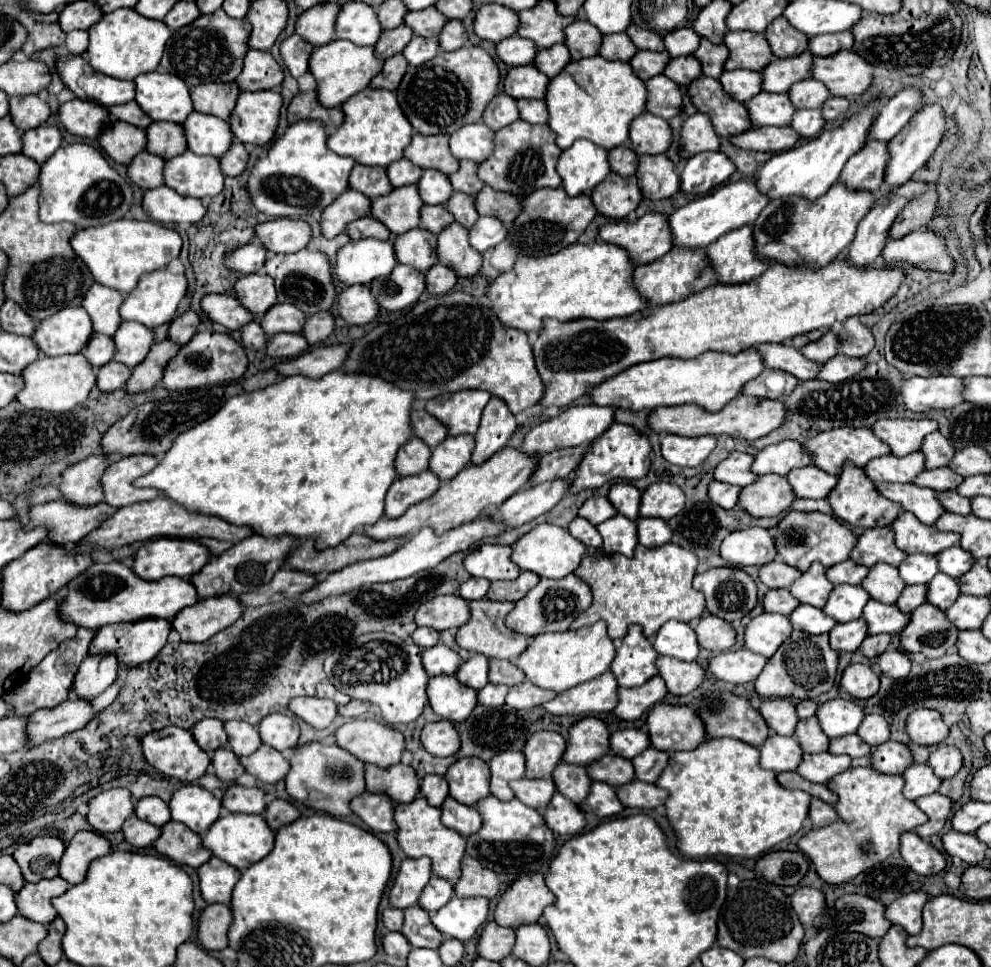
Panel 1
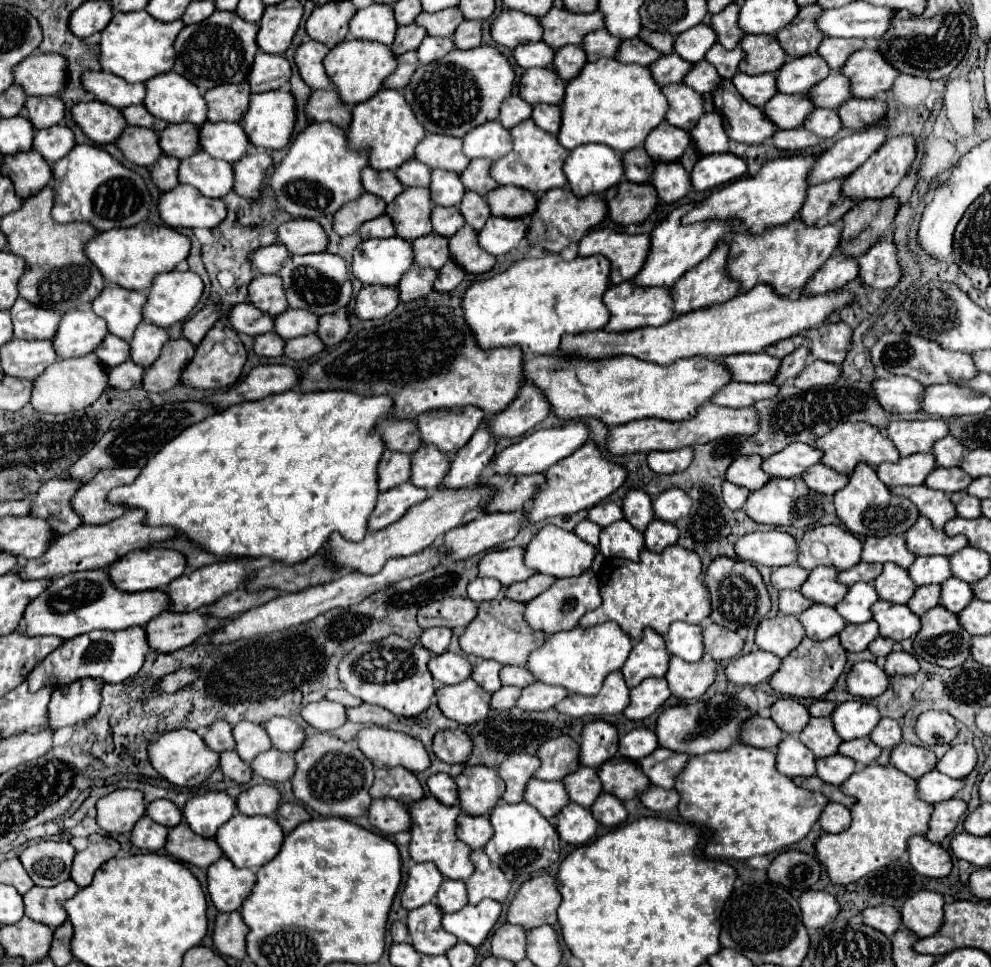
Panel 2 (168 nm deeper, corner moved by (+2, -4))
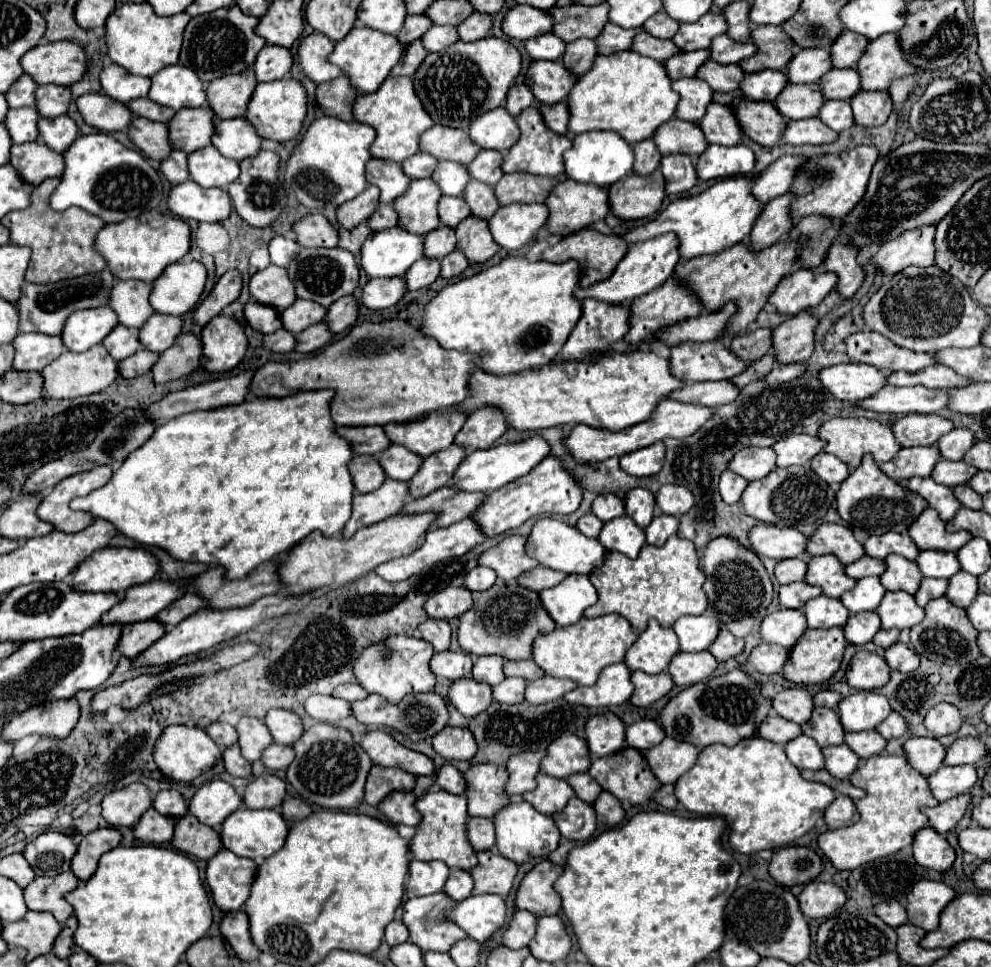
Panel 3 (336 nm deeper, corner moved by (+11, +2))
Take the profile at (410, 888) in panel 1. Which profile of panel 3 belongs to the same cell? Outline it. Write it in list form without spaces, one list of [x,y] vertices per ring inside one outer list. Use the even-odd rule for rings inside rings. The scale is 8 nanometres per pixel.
[[[411,860],[409,866],[409,884],[407,890],[413,896],[429,896],[437,894],[443,890],[447,882],[449,868],[447,864],[435,860],[435,862],[421,862],[421,860]]]

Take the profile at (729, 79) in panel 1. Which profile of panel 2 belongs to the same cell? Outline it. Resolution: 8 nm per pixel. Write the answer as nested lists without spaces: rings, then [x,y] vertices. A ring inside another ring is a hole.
[[[738,72],[732,78],[732,84],[742,94],[744,100],[748,100],[752,106],[762,108],[778,90],[776,90],[776,76],[774,74],[758,74],[748,76]]]

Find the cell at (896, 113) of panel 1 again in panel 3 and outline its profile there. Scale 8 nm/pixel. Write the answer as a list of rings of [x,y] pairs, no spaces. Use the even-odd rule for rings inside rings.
[[[781,156],[773,164],[769,164],[761,174],[753,178],[751,194],[759,198],[761,204],[767,204],[775,196],[781,196],[789,190],[793,182],[793,174],[801,164],[801,156]]]

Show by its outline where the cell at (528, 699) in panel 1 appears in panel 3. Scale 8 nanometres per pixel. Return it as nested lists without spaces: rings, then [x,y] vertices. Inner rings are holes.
[[[543,676],[539,680],[533,680],[527,684],[525,700],[531,704],[547,704],[551,700],[557,700],[565,696],[567,692],[575,690],[577,684],[573,680],[561,680],[553,676]]]

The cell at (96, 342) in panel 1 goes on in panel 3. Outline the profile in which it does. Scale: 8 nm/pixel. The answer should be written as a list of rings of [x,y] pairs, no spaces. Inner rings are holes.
[[[117,326],[105,340],[103,346],[111,352],[111,356],[115,360],[125,360],[131,354],[135,354],[137,350],[141,350],[143,346],[139,344],[139,332],[125,328],[125,326]]]

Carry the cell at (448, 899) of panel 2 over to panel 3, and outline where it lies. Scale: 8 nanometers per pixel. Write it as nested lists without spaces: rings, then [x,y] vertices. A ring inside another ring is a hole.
[[[451,870],[451,876],[447,878],[445,884],[445,894],[451,896],[455,902],[465,900],[467,896],[471,896],[473,890],[473,878],[467,870]]]

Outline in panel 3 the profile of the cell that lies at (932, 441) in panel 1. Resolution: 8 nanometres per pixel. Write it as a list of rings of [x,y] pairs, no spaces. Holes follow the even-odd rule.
[[[955,428],[939,440],[939,450],[945,460],[963,460],[965,452],[975,444],[975,434],[967,428]]]

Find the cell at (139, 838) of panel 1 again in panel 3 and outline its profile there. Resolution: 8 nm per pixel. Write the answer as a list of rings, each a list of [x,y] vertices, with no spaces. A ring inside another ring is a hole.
[[[149,808],[135,826],[135,838],[147,844],[165,844],[173,838],[175,820],[159,814],[155,808]]]

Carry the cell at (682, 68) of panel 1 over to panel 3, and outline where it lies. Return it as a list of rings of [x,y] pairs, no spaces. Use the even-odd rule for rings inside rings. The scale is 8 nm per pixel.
[[[707,60],[697,76],[701,80],[705,80],[711,88],[715,88],[715,92],[735,92],[739,90],[745,72],[741,70],[739,64],[717,64],[715,60]]]

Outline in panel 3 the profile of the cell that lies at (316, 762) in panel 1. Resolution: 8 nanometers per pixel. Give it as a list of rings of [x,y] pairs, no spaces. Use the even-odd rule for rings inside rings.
[[[315,724],[303,732],[293,748],[297,756],[287,768],[287,782],[303,800],[335,810],[353,810],[361,804],[365,778],[373,762],[367,752],[355,744],[349,730],[337,728],[333,724]]]

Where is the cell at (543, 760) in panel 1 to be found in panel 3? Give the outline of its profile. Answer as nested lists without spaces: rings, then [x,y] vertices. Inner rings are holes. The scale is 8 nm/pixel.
[[[571,732],[561,734],[549,744],[547,754],[541,762],[541,772],[555,778],[567,778],[577,772],[587,772],[591,766],[587,742]]]

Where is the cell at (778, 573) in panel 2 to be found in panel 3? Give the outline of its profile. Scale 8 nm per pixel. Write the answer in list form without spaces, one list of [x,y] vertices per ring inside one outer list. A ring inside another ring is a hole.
[[[789,558],[789,560],[781,560],[775,568],[775,578],[779,580],[779,584],[793,584],[793,582],[801,582],[805,578],[807,572],[807,564],[799,558]]]

